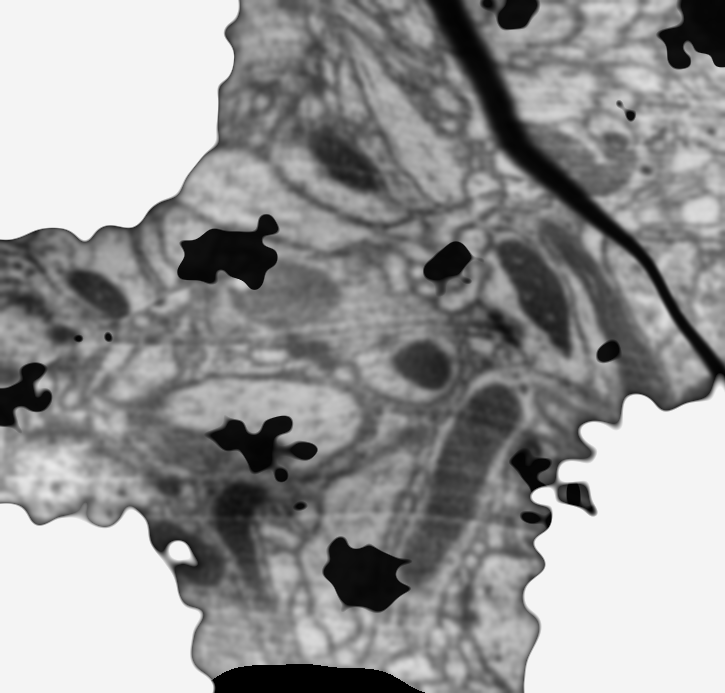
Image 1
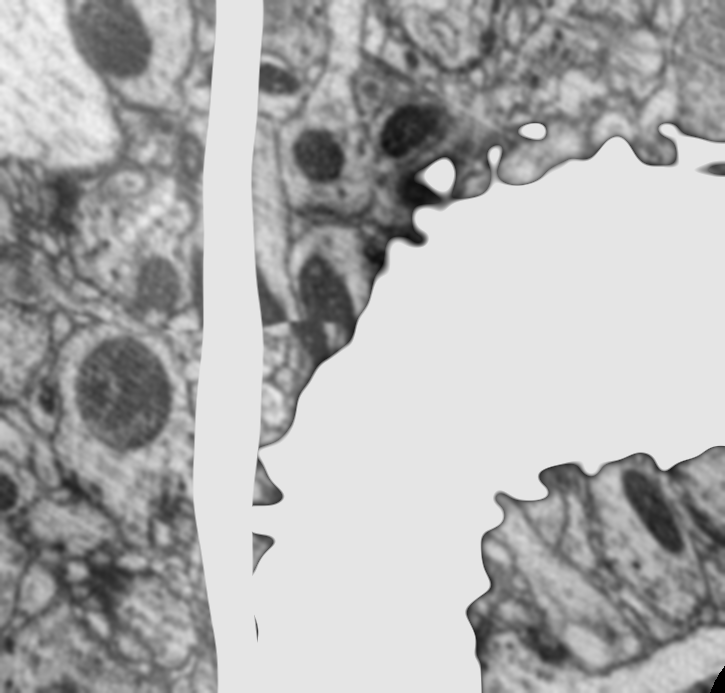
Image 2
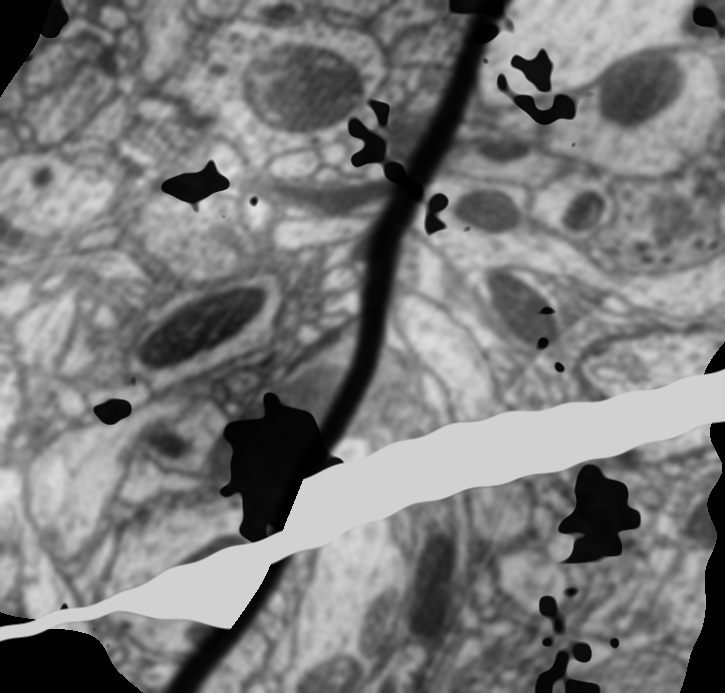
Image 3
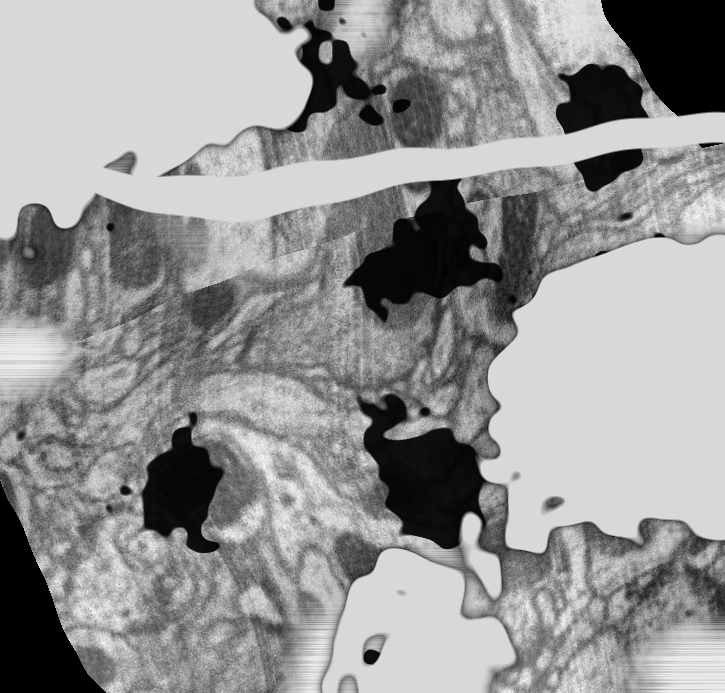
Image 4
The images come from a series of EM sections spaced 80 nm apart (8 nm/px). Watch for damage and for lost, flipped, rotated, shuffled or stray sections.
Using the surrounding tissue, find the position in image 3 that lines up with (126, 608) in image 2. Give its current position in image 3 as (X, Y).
(82, 62)

